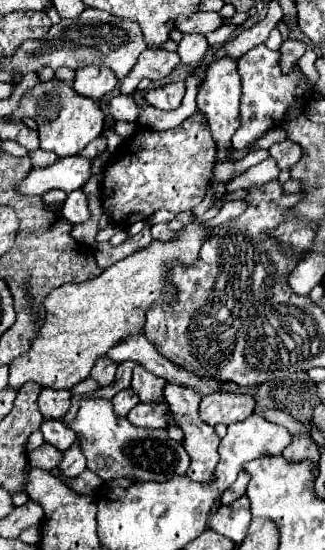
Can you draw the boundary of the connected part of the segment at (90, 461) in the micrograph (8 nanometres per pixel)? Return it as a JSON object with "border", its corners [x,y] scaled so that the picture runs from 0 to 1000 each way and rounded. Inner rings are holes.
{"border":[[[252,725],[228,765],[209,769],[246,798],[246,816],[258,820],[265,845],[314,875],[332,871],[425,871],[425,875],[517,875],[535,864],[566,864],[578,856],[578,824],[560,805],[517,795],[511,780],[443,780],[394,769],[394,762],[357,758],[345,729],[332,725]]]}

